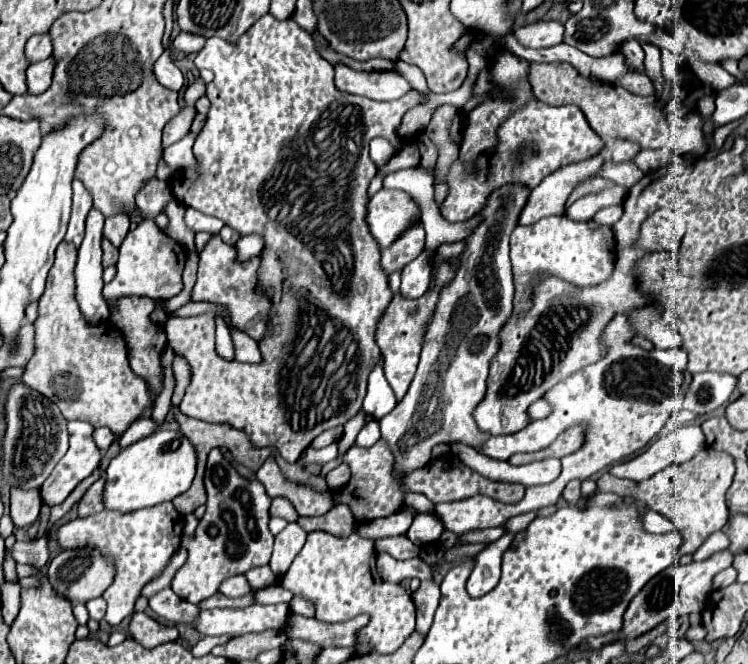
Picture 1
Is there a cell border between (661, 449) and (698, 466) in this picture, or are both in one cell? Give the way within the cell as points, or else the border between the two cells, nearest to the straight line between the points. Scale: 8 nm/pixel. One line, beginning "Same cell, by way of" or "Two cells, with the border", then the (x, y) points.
Two cells, with the border (607, 471), (618, 478), (644, 481), (656, 475), (661, 469), (669, 467), (669, 465), (689, 461), (706, 446)

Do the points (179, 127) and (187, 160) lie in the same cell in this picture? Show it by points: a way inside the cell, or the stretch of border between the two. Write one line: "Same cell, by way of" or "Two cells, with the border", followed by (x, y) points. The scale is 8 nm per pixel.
Two cells, with the border (164, 148), (180, 141), (190, 132)

